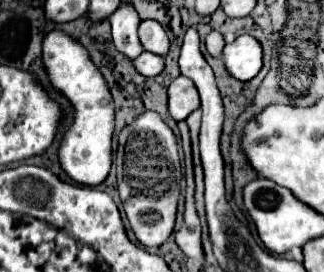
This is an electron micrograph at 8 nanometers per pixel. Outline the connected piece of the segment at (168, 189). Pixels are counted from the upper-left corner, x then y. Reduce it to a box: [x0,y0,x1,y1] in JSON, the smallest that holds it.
[115,112,181,246]

